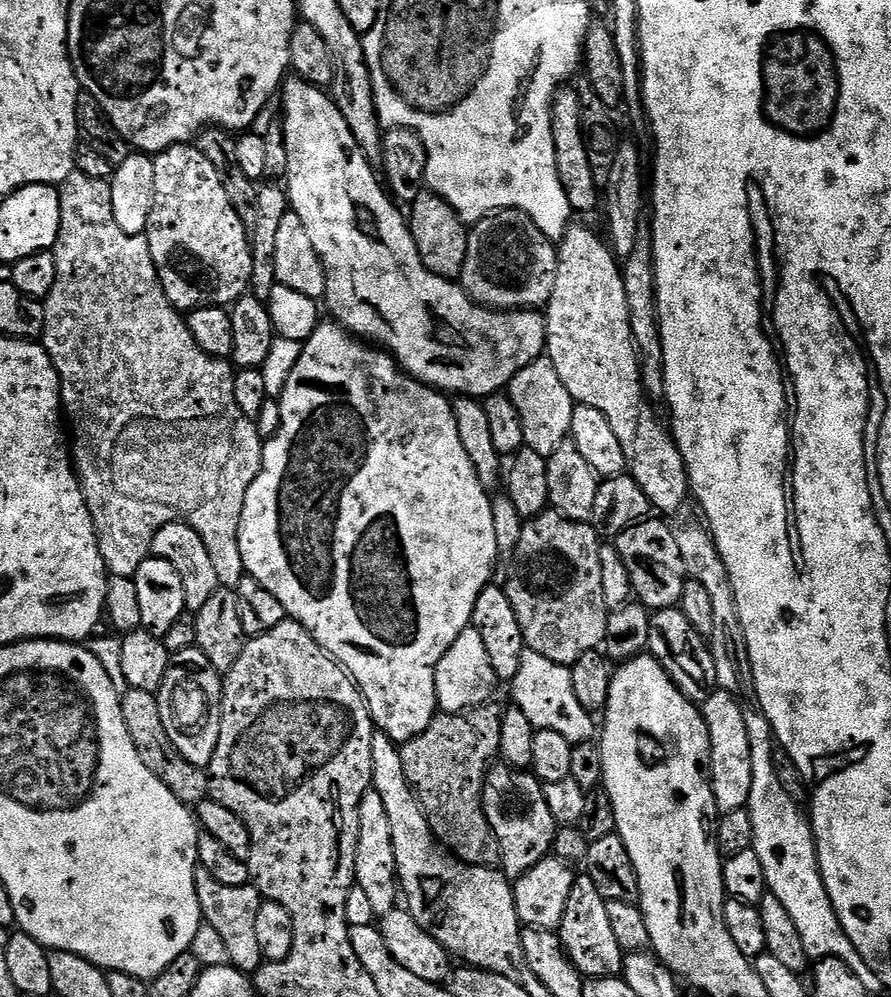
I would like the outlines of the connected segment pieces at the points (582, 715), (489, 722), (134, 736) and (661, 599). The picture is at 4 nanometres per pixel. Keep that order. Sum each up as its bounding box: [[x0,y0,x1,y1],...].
[[510,650,598,744],[400,702,502,868],[120,688,210,806],[614,518,686,610]]

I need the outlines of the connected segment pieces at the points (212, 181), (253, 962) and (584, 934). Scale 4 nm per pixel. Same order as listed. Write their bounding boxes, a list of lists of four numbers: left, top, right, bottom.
[[146,143,252,314],[196,867,265,974],[558,874,625,978]]

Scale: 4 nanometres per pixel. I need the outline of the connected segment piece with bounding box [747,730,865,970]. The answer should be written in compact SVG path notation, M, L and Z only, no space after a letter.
M753 731L750 738L750 766L754 766L754 782L750 782L747 809L750 822L754 822L751 847L758 854L758 862L762 862L768 892L776 896L778 902L786 906L790 918L794 918L794 926L798 926L802 946L806 946L809 957L836 956L854 969L863 969L864 959L844 932L836 908L830 902L830 894L826 894L809 817L805 809L803 812L801 805L782 788L772 757L774 740L767 731L764 732Z

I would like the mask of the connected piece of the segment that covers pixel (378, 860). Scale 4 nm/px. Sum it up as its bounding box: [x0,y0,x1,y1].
[355,790,402,918]

